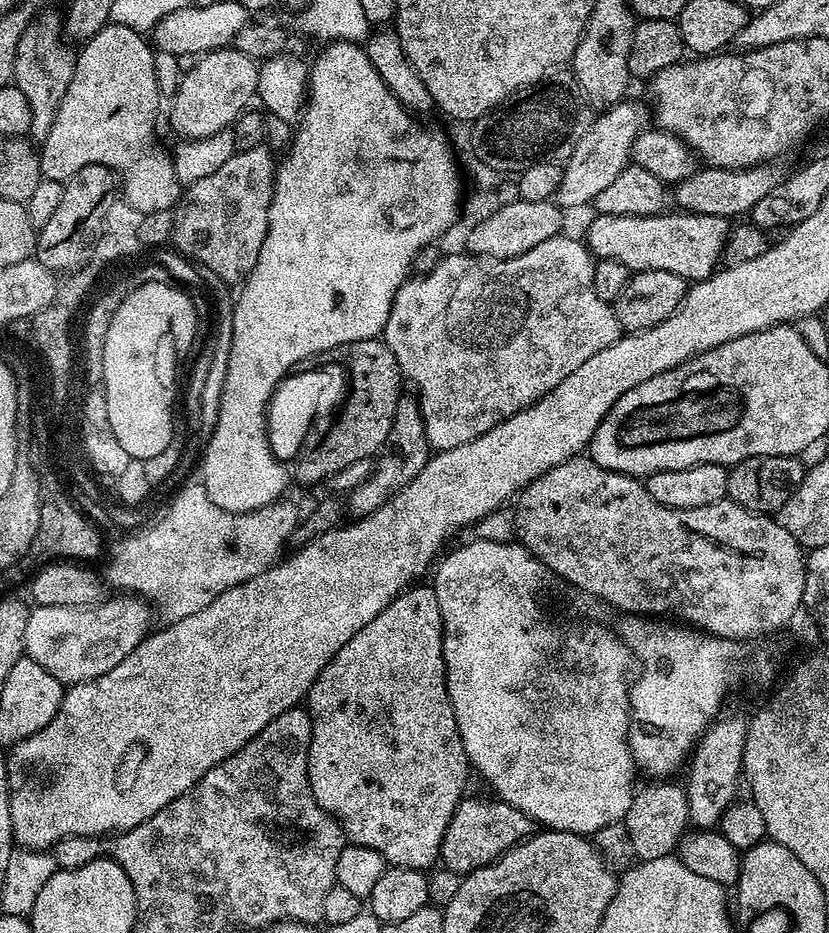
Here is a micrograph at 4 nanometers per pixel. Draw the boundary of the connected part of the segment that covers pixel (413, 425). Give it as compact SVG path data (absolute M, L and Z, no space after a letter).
M404 394L400 397L394 414L394 426L390 437L391 443L393 445L396 443L400 447L400 456L381 455L379 457L379 460L381 459L380 464L378 460L366 479L358 487L347 493L346 508L347 511L349 508L353 512L351 514L353 517L369 516L374 510L378 510L378 506L382 506L390 497L403 490L419 474L422 466L426 466L430 455L430 445L426 438L426 426L422 422L420 401L411 395L409 396Z

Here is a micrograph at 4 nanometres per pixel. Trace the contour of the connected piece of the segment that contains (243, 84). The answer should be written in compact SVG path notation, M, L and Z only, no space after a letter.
M235 46L215 48L213 52L206 52L195 61L192 69L185 71L180 78L180 85L176 88L176 95L171 97L172 128L178 135L188 140L201 140L203 136L213 136L215 132L231 129L232 123L240 117L241 112L249 107L248 104L256 96L256 87L260 77L257 61L242 54Z

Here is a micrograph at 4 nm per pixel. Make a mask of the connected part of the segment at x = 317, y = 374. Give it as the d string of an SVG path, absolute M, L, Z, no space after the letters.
M343 363L324 364L321 368L307 368L293 371L285 376L277 384L276 391L268 401L266 413L268 445L277 460L281 462L295 461L305 447L304 439L307 438L312 423L319 416L331 417L343 405L348 395L348 370Z

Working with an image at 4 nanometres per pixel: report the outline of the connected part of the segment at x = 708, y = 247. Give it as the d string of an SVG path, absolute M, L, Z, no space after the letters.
M681 211L680 216L601 216L593 215L592 225L588 228L586 243L588 251L596 260L617 260L626 266L629 273L646 270L670 270L686 282L705 280L717 271L724 255L724 243L730 235L730 224L723 216L707 216Z

